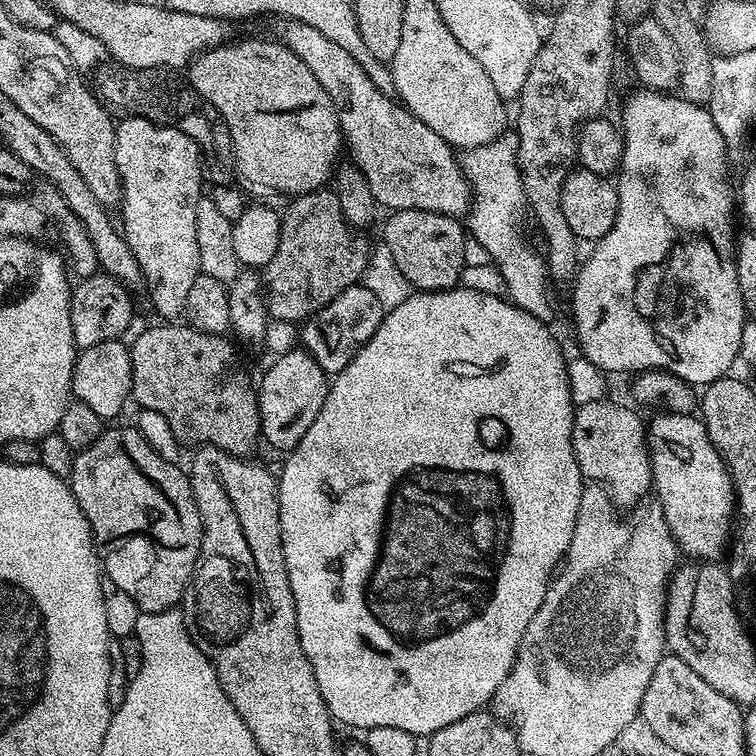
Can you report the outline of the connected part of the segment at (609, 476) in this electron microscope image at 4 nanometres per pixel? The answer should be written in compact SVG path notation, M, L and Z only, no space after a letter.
M605 398L600 401L590 402L589 405L582 405L575 409L572 417L572 452L576 456L576 461L580 467L580 472L583 474L585 481L599 482L603 484L608 497L612 499L613 504L620 510L631 510L649 495L652 488L652 462L648 455L648 441L646 439L646 424L645 421L640 421L640 416L632 408L627 408L624 404L611 404L611 399Z

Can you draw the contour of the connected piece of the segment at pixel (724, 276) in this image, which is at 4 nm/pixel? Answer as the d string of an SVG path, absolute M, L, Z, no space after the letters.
M639 90L624 104L624 153L620 171L615 177L618 194L618 210L610 234L595 241L592 253L583 257L578 271L571 281L572 287L572 320L576 323L576 340L580 343L579 355L588 359L604 373L632 372L639 374L652 369L663 369L685 381L691 386L703 386L720 380L733 371L732 363L740 360L740 343L742 330L746 323L744 299L738 282L736 269L736 245L738 243L738 204L734 199L734 188L724 179L728 176L728 155L730 149L724 143L714 118L703 104L685 100L683 95L666 92Z

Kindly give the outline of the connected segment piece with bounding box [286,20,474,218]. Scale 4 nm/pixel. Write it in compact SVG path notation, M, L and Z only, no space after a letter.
M290 20L286 27L288 48L310 66L314 78L322 82L322 90L326 90L336 103L342 117L342 140L347 151L348 148L352 151L351 163L366 174L370 194L374 194L377 205L387 210L413 208L457 218L467 217L474 193L452 145L438 138L426 122L419 120L403 104L391 95L388 97L383 92L385 89L368 76L368 69L361 61L350 58L349 52L330 42L330 38L318 34L314 26Z

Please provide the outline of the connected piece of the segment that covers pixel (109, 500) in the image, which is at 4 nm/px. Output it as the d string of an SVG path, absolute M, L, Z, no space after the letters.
M116 426L105 427L89 448L75 453L70 487L92 528L92 538L107 579L126 590L141 612L161 612L177 607L184 591L187 588L189 591L190 581L198 567L204 524L200 521L189 473L185 469L183 472L179 463L162 458L162 454L154 454L150 442L142 438L135 426L112 427Z

